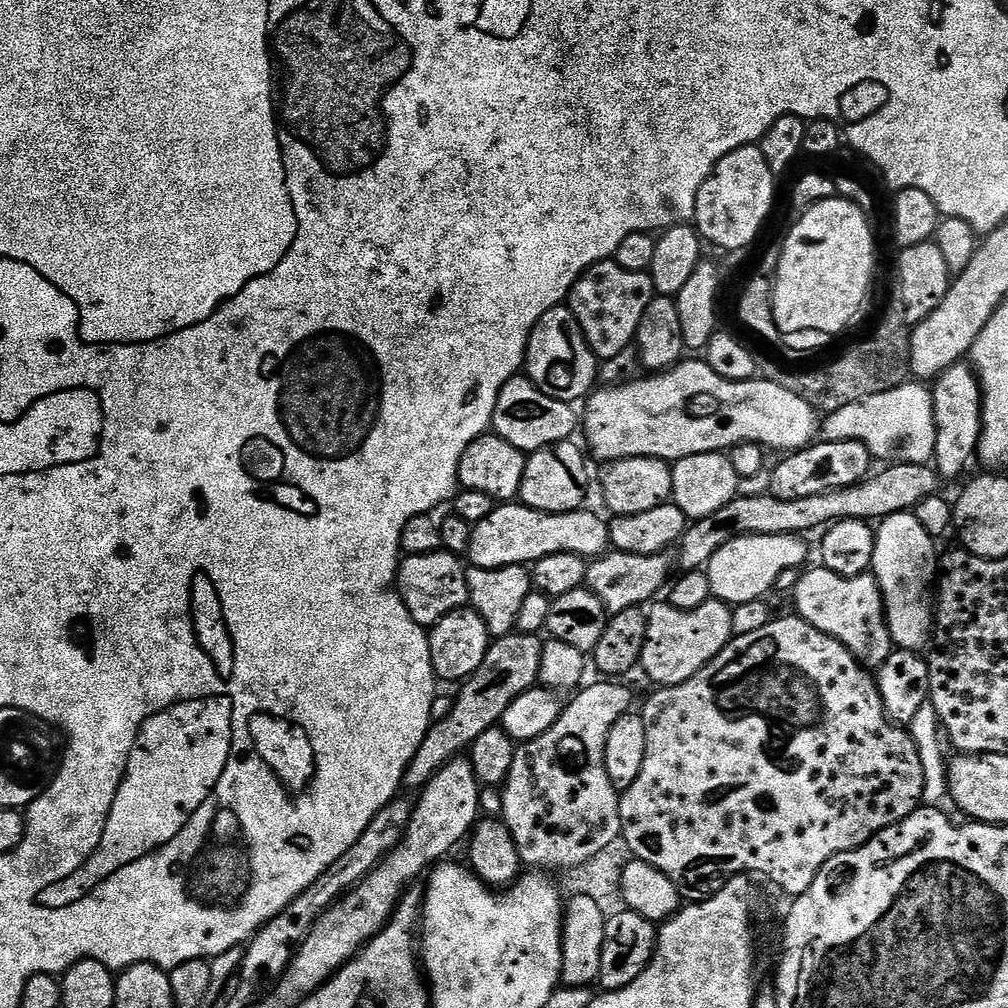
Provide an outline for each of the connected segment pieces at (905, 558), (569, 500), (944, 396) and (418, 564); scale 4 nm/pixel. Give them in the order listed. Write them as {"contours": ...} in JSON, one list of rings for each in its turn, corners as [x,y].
{"contours":[[[[899,512],[879,521],[870,572],[876,577],[880,593],[884,595],[884,615],[888,618],[892,643],[897,649],[906,652],[920,652],[927,649],[934,631],[933,588],[938,576],[936,546],[938,546],[937,541],[923,528],[922,523],[918,522],[918,518],[912,512]]],[[[575,439],[563,440],[540,448],[525,459],[519,503],[539,512],[578,512],[585,507],[588,464],[584,461],[585,449],[580,449],[576,443]]],[[[958,363],[954,367],[948,368],[946,371],[944,371],[940,377],[937,377],[935,382],[932,386],[932,411],[935,414],[935,424],[936,424],[936,436],[935,436],[935,454],[932,459],[933,467],[936,469],[936,471],[939,473],[941,479],[944,479],[945,481],[952,480],[956,477],[958,477],[966,468],[968,462],[973,460],[975,457],[975,454],[977,453],[979,442],[980,442],[980,430],[982,426],[981,422],[981,410],[983,408],[983,393],[980,386],[979,381],[976,378],[975,373],[973,372],[973,369],[966,365],[965,363]]],[[[441,550],[430,554],[404,556],[396,573],[396,587],[414,622],[425,626],[436,624],[446,618],[446,614],[458,612],[469,603],[468,568],[455,552]]]]}

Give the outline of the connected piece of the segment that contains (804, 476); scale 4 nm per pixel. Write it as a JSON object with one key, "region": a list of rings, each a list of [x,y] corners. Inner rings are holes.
{"region":[[[843,440],[842,442],[813,443],[798,452],[789,452],[776,469],[771,469],[771,495],[779,499],[798,500],[810,498],[810,494],[833,492],[839,488],[849,488],[851,484],[858,484],[869,475],[874,457],[871,451],[860,440]]]}

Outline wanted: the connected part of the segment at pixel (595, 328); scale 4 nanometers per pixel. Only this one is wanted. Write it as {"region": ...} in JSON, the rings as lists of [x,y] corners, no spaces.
{"region":[[[611,259],[598,262],[582,273],[568,292],[566,306],[578,318],[578,326],[582,326],[582,334],[597,361],[603,362],[634,344],[639,323],[653,297],[652,277],[648,272],[622,270]]]}

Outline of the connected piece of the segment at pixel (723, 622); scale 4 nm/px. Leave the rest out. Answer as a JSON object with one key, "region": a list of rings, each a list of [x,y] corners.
{"region":[[[710,598],[694,610],[678,610],[673,604],[667,602],[655,604],[653,603],[646,612],[648,625],[646,626],[646,636],[639,662],[639,667],[644,668],[645,674],[653,680],[653,685],[681,684],[690,678],[694,678],[694,674],[698,674],[698,670],[705,668],[733,637],[732,608],[723,600]]]}

